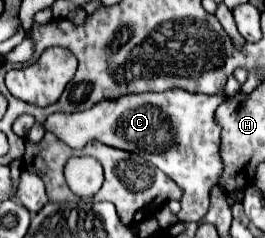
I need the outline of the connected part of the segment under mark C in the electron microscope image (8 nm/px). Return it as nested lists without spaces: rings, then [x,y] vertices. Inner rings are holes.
[[[184,89],[124,95],[114,101],[102,101],[88,111],[54,113],[42,123],[42,127],[72,149],[82,149],[88,141],[100,141],[146,157],[184,191],[180,199],[182,209],[176,215],[178,221],[200,221],[210,205],[210,189],[218,185],[218,173],[222,171],[222,157],[218,157],[220,129],[214,119],[222,101],[224,95],[190,93]],[[160,115],[170,123],[172,137],[160,137]]]

